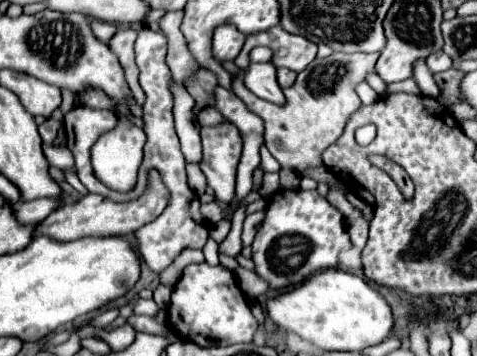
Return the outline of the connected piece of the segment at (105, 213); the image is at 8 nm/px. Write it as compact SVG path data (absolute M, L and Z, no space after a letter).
M151 169L149 177L147 177L147 189L145 193L135 199L135 201L127 201L127 203L115 203L107 197L99 197L99 195L85 195L75 203L65 203L63 207L59 207L57 211L53 211L45 221L39 223L35 235L49 235L57 241L75 241L81 237L89 237L89 235L129 235L135 233L137 229L141 229L143 225L151 223L155 217L159 217L163 213L163 209L169 205L169 193L167 187L163 185L163 179L159 175L159 171Z

